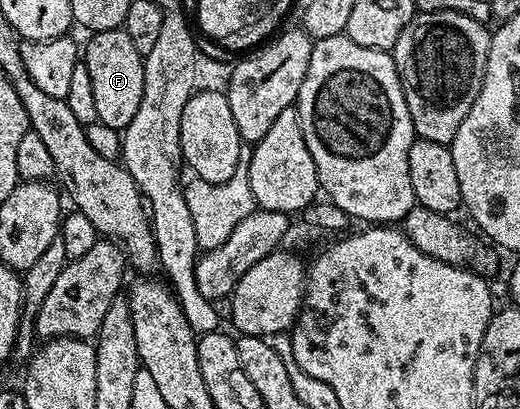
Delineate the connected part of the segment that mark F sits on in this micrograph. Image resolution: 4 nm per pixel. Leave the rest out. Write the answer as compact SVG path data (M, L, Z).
M122 29L96 31L90 38L87 47L85 43L82 48L81 62L89 69L97 117L100 123L122 132L129 125L129 121L133 121L137 108L141 106L141 93L145 89L144 56L137 53L133 41L129 41L127 32Z

